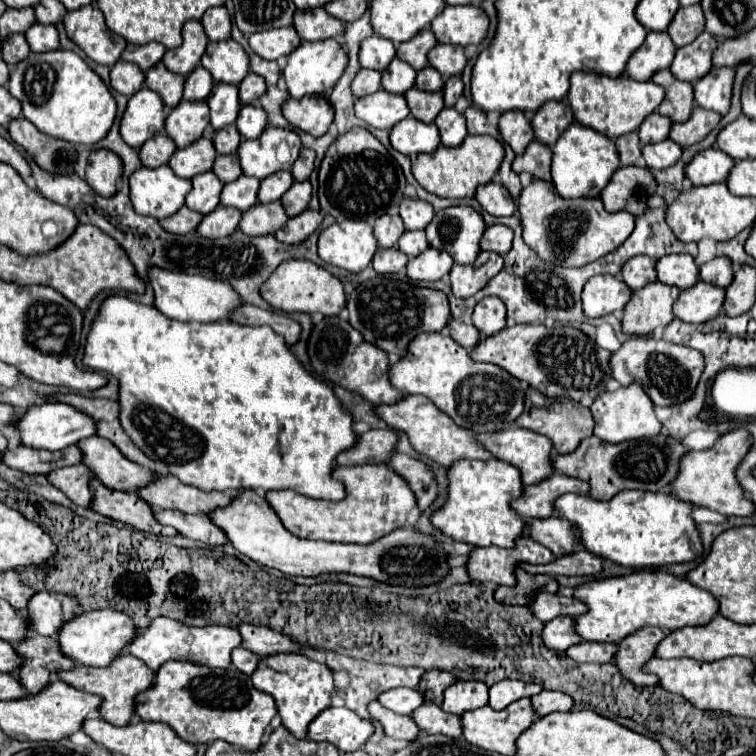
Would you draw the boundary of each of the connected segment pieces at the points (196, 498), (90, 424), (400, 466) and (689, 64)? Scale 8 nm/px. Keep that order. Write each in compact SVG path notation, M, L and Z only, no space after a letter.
M159 473L159 479L139 491L139 497L145 499L153 509L177 509L193 515L207 515L219 507L227 507L237 493L219 493L219 491L199 491L195 487L183 485L173 475Z
M59 401L27 409L23 419L19 419L15 427L21 431L23 445L35 447L35 449L47 449L47 451L59 451L63 447L75 445L75 443L79 443L87 437L97 435L95 421L89 415L75 409L73 405L65 405L65 403L59 403Z
M397 453L397 455L391 455L387 465L407 479L407 483L411 485L411 489L417 495L417 505L421 511L425 511L427 507L431 507L435 503L435 499L439 495L437 481L435 481L435 475L431 473L431 469L421 459L413 459L409 455Z
M701 33L693 43L677 49L669 71L679 81L693 83L701 79L701 75L707 75L707 71L713 67L711 55L715 47L717 47L717 39L709 33Z

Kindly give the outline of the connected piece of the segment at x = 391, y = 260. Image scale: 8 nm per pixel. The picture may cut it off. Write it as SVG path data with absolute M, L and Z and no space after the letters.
M377 249L375 257L373 257L373 269L381 275L387 273L397 273L399 269L403 269L407 265L407 255L403 255L399 249Z

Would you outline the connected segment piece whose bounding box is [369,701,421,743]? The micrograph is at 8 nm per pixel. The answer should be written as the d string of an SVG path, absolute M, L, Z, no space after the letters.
M373 701L369 705L369 713L373 719L381 721L383 729L385 729L385 735L393 737L393 739L399 739L399 741L415 741L419 735L421 735L421 729L417 727L417 723L413 721L413 717L407 717L407 715L397 715L389 709L385 709L379 701Z

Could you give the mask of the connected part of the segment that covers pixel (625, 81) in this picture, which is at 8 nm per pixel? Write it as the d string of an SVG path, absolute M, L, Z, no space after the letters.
M591 71L571 73L571 87L567 93L567 101L575 115L575 121L607 135L609 139L617 139L625 133L637 131L641 121L659 107L663 97L663 87L655 85L653 81L633 81L625 73L619 79L611 79L605 75L595 75Z

